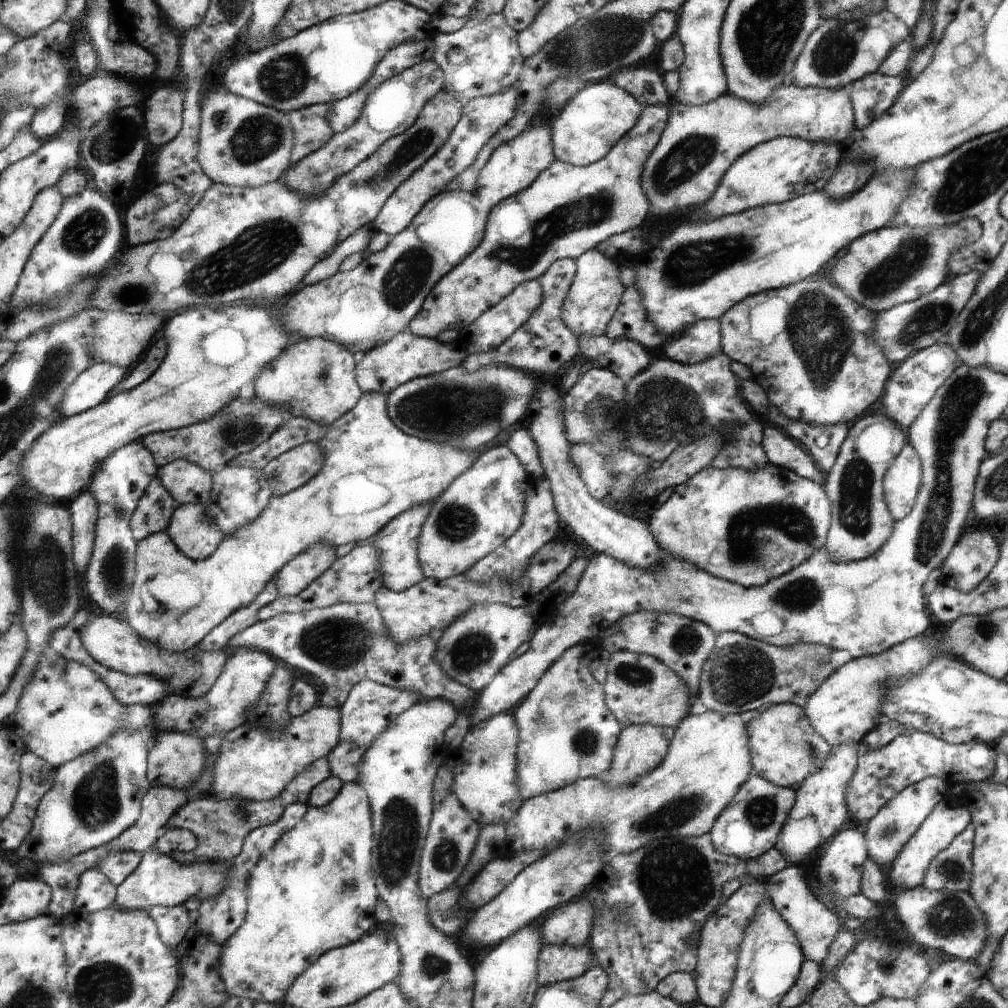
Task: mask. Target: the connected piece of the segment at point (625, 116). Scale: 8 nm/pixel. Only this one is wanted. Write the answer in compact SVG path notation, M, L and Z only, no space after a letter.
M604 80L588 83L586 88L582 88L576 96L573 96L573 98L565 104L562 112L556 116L552 123L553 144L554 148L558 149L556 153L558 160L579 167L597 163L598 160L604 158L604 156L610 152L610 148L612 148L618 140L625 134L628 134L628 132L636 126L636 122L638 122L639 119L638 116L643 114L645 107L646 106L640 104L631 93L626 92L626 89L620 88L613 82Z

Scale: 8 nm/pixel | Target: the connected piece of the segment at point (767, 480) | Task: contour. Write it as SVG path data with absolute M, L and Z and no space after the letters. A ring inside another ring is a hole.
M770 463L762 470L712 468L697 472L688 482L674 487L671 496L656 509L648 525L662 550L689 561L712 576L732 580L746 588L764 586L793 568L800 567L822 549L830 524L830 501L822 486L790 469ZM764 550L770 554L764 556Z

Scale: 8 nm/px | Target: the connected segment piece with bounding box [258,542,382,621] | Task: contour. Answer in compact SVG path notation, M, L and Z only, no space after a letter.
M371 542L357 544L345 556L338 558L320 578L314 580L300 595L282 596L267 604L258 612L259 620L270 620L278 614L300 614L314 609L323 609L338 603L374 604L374 593L382 587L382 578L378 570L378 550Z

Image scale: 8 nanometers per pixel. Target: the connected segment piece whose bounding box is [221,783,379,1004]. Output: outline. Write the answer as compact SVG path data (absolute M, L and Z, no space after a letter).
M344 783L340 794L332 803L326 804L322 808L312 808L307 806L305 808L304 818L292 828L282 834L276 842L272 845L270 852L266 852L260 859L260 862L250 870L250 878L248 878L248 912L246 912L246 920L242 923L242 928L227 941L222 955L222 978L226 982L226 992L230 997L248 998L253 1001L266 1001L267 1003L280 1003L284 1000L286 993L289 992L290 987L297 982L298 976L302 972L309 970L313 964L318 962L325 952L332 951L333 948L346 946L348 943L356 943L364 934L368 934L374 924L376 924L376 917L374 916L374 909L378 902L378 890L374 886L374 876L372 874L372 855L373 855L373 839L375 830L373 828L373 810L371 808L371 801L369 794L357 783Z

